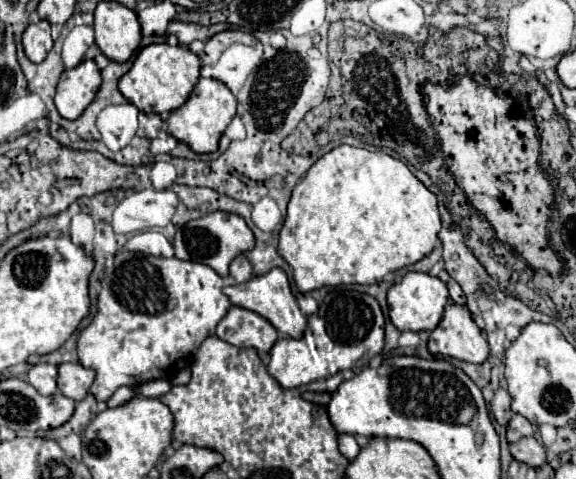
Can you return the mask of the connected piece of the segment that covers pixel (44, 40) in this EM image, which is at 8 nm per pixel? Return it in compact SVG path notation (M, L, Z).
M38 21L30 23L22 37L24 53L32 63L42 63L46 59L46 53L52 49L52 37L50 37L50 23Z

